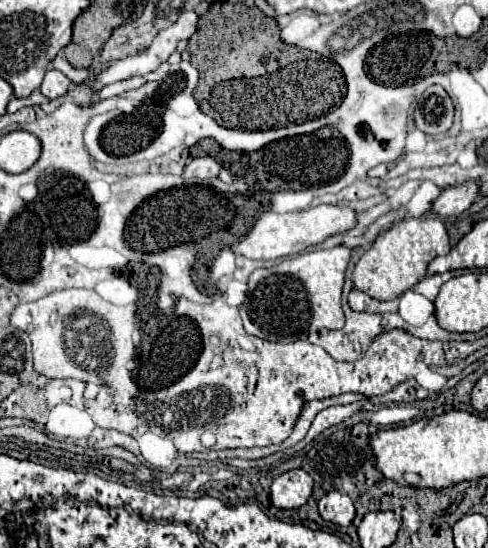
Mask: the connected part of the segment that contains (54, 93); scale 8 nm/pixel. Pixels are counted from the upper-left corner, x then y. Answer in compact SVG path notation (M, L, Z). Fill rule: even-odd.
M50 69L40 85L40 91L48 97L48 99L58 99L62 95L66 95L70 91L70 81L62 71Z

